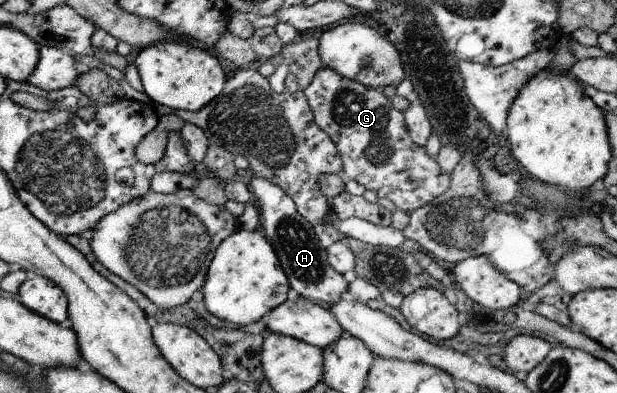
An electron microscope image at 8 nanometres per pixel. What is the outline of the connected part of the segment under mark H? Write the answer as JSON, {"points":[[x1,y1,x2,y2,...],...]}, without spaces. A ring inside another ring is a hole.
{"points":[[255,176,247,183,253,187,264,234,273,243,281,259,282,268,290,280,290,287,295,289,301,298,310,299,326,307,339,303,341,293,348,291,350,283,330,264,326,241,314,234,311,222,298,212,294,198,289,197,268,179]]}

